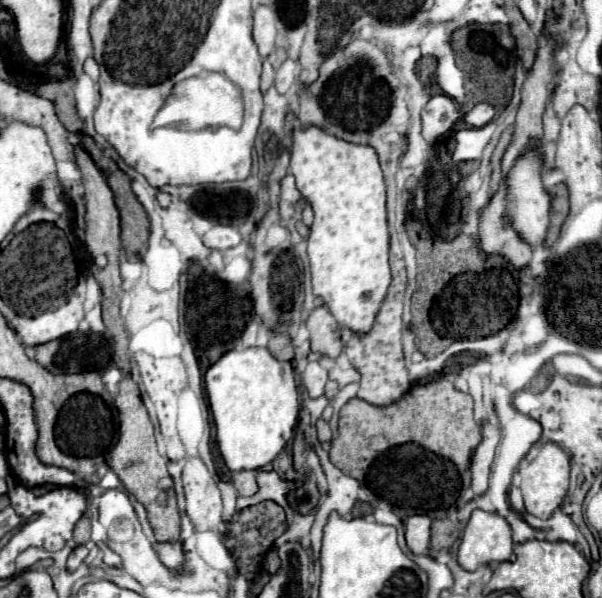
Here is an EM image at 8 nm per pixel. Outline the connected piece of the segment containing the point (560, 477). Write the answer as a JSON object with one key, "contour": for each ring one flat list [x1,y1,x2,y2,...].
{"contour":[[547,442,541,446,539,456,527,464,527,468,519,470,523,480,521,480,521,492,525,498,525,510,541,520,547,520,557,506,561,506,567,488,569,488,569,454,565,454,555,442]]}

